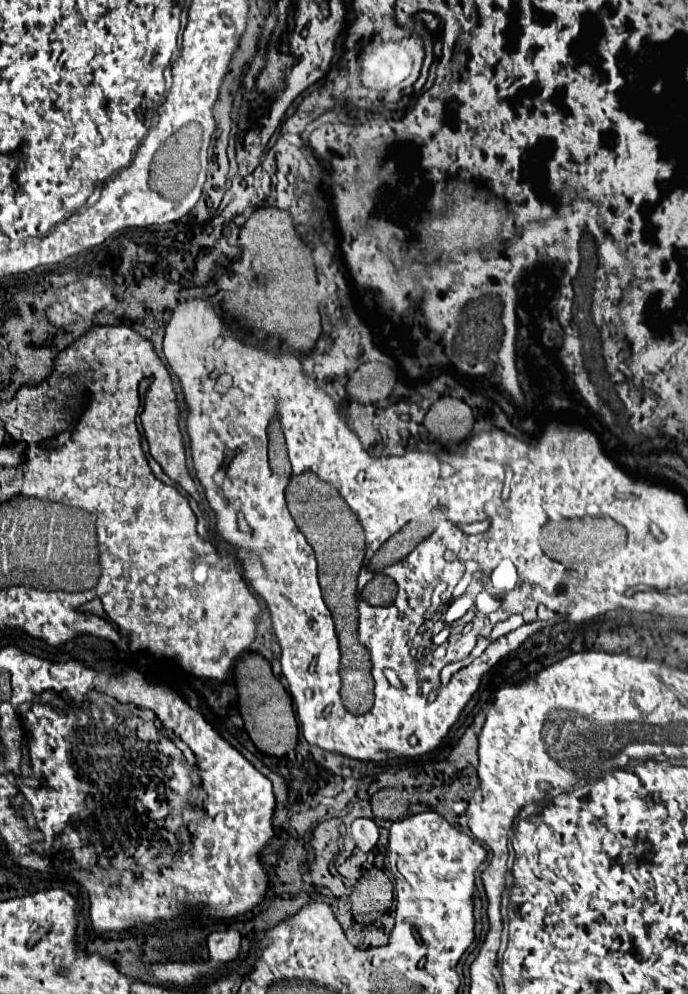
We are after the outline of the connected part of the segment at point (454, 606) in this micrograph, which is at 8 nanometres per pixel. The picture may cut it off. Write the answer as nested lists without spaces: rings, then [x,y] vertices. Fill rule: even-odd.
[[[461,597],[450,603],[444,613],[444,620],[448,624],[452,624],[453,621],[459,618],[461,618]]]

